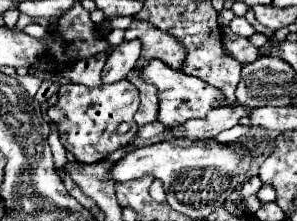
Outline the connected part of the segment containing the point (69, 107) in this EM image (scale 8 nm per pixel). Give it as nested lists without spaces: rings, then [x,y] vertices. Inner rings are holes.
[[[120,80],[116,84],[100,86],[100,88],[88,88],[88,86],[78,86],[78,84],[66,84],[58,92],[58,104],[48,108],[48,116],[52,122],[58,124],[60,130],[60,142],[68,152],[76,156],[78,162],[82,164],[94,164],[102,160],[108,152],[124,146],[130,142],[130,138],[136,136],[136,122],[134,122],[134,112],[138,110],[140,98],[138,90],[132,82]],[[120,122],[130,124],[130,132],[124,136],[116,134],[116,126]]]

